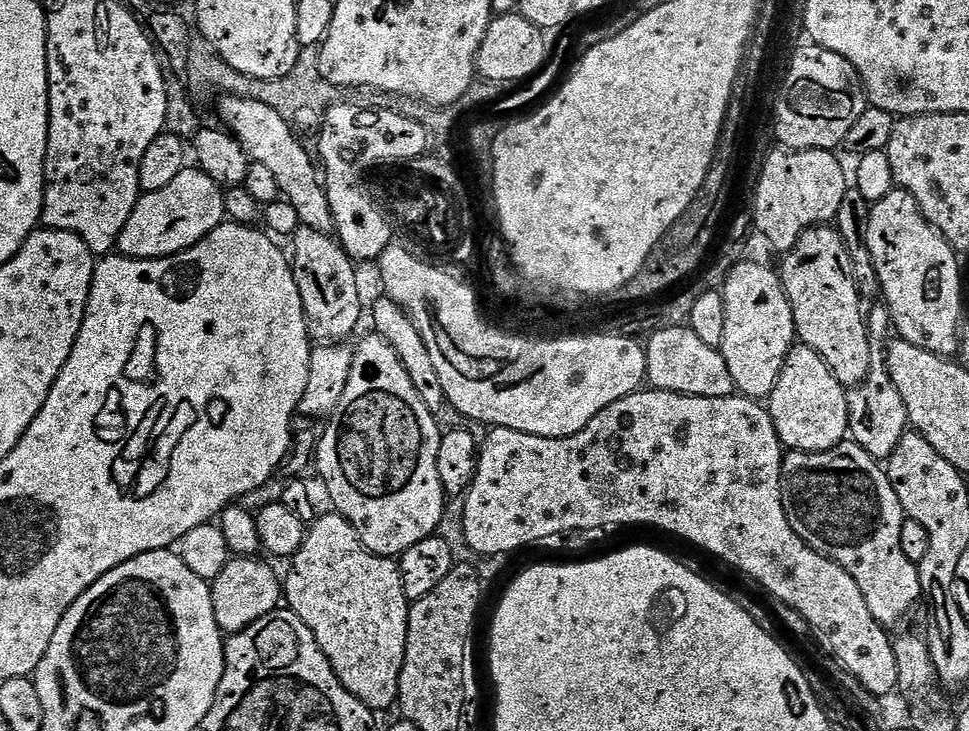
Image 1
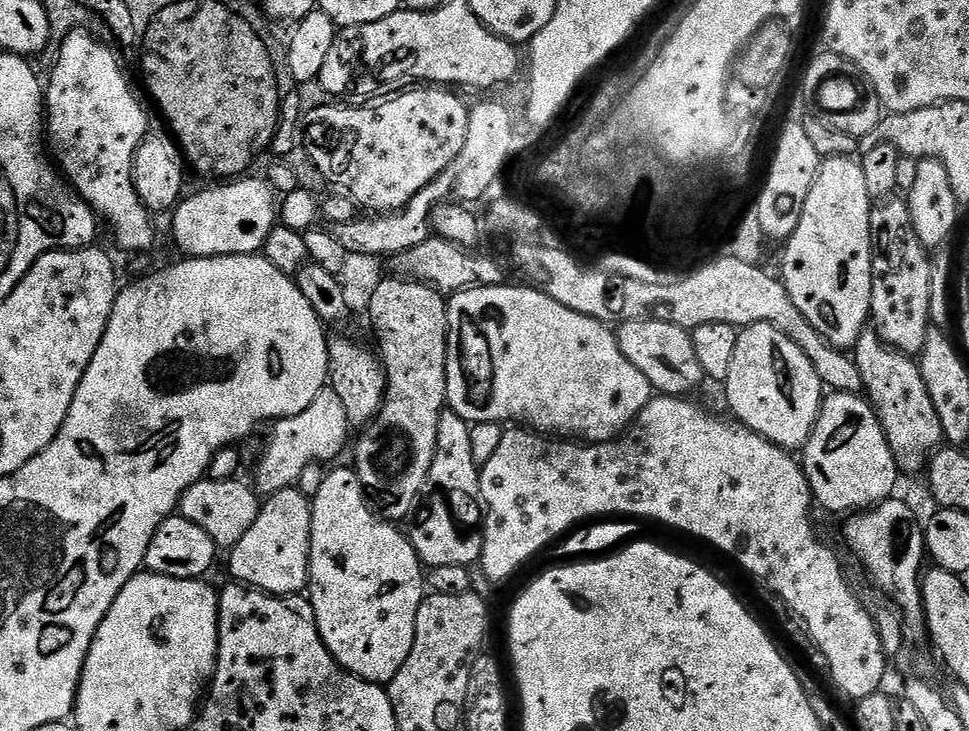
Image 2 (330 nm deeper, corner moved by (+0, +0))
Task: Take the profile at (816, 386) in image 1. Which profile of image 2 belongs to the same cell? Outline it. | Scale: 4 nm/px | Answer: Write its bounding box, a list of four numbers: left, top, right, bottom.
[806,391,898,518]

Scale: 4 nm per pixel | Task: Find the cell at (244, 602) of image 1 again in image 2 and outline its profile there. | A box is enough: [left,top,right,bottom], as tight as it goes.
[234,479,316,592]

